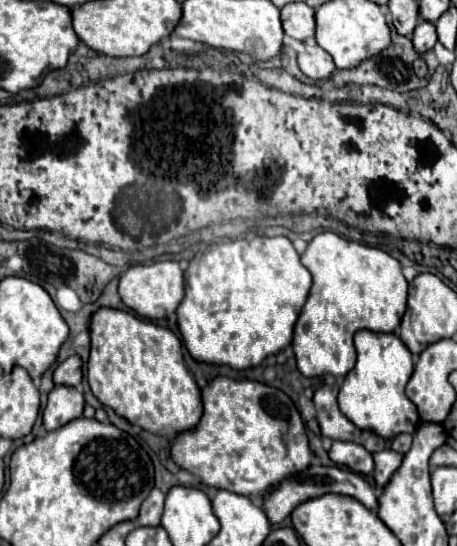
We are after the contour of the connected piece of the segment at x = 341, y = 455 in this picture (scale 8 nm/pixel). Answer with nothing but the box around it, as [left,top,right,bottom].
[329,440,373,474]

